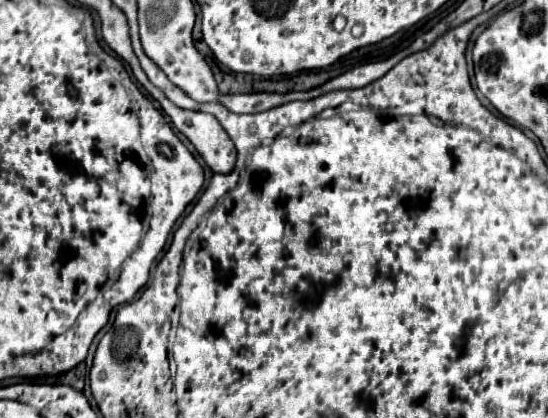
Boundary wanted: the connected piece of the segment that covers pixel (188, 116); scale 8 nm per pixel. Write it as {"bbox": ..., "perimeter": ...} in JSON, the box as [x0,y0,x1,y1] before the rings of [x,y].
{"bbox":[106,41,236,173],"perimeter":[[[130,41],[128,43],[106,43],[120,59],[124,59],[128,65],[130,65],[130,69],[132,69],[132,73],[134,73],[134,77],[138,79],[138,83],[162,105],[162,109],[164,109],[164,113],[172,119],[172,123],[174,123],[174,127],[182,133],[182,135],[186,135],[188,137],[188,141],[194,145],[194,149],[200,153],[200,157],[206,161],[206,165],[212,169],[212,173],[230,173],[232,169],[234,169],[234,163],[236,163],[236,149],[234,149],[234,145],[232,145],[232,141],[226,137],[226,133],[224,133],[224,129],[222,129],[222,125],[220,123],[216,123],[216,117],[210,117],[208,113],[198,113],[198,111],[184,111],[184,109],[180,109],[180,107],[176,107],[160,89],[156,89],[150,81],[148,81],[148,77],[144,75],[144,71],[142,71],[142,67],[140,67],[140,63],[138,63],[138,59],[136,59],[136,55],[134,55],[134,51],[132,51],[132,45],[130,45]]]}

